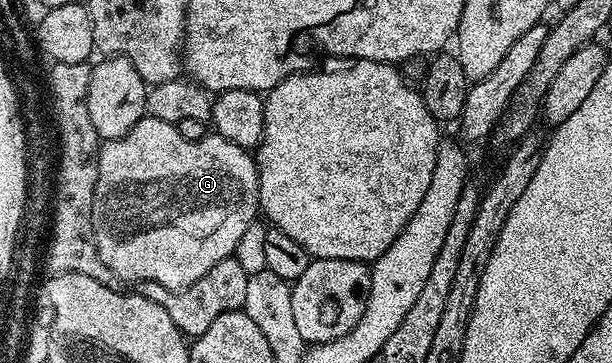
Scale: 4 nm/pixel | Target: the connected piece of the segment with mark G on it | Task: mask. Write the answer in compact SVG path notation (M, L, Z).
M144 116L122 138L101 143L92 204L94 243L100 260L128 284L155 282L175 292L189 290L204 272L235 253L241 236L259 214L255 155L216 132L200 140L184 140L175 123Z

